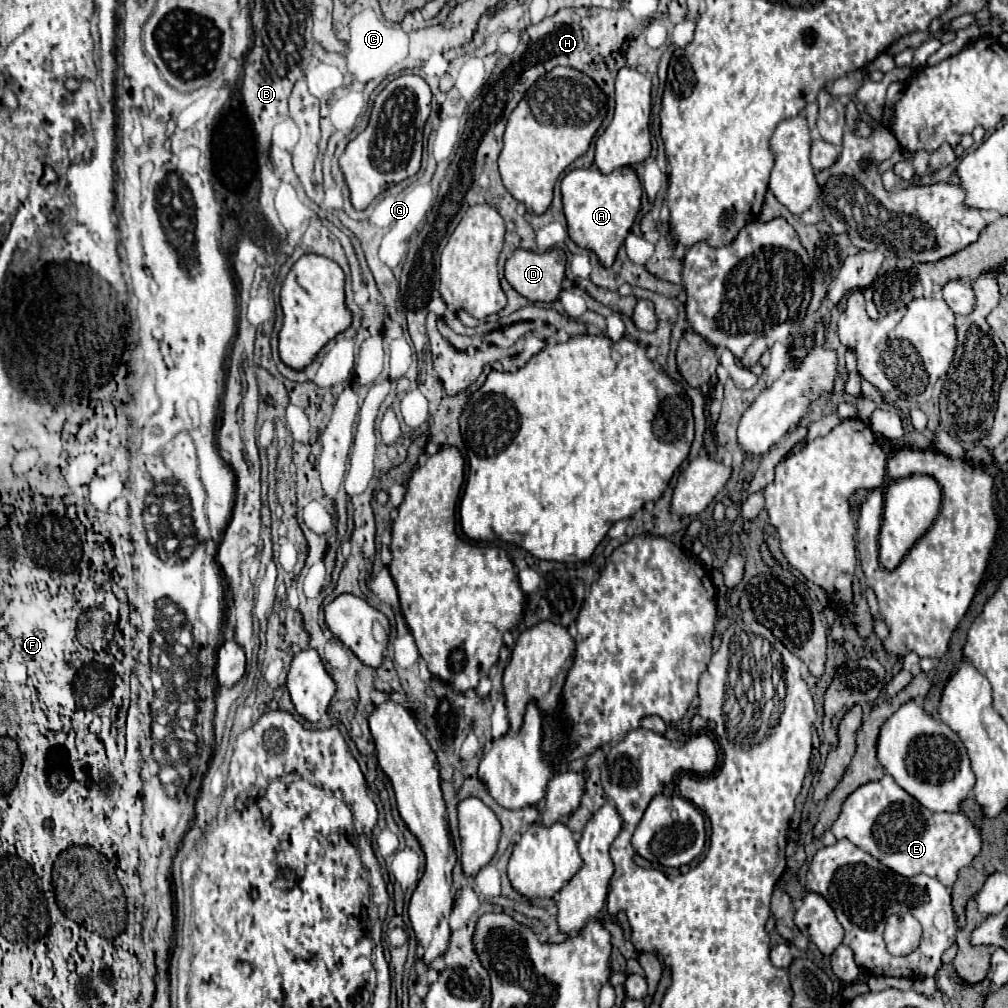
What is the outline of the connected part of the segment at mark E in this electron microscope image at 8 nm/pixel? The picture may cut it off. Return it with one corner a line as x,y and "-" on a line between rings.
891,775
865,783
843,803
839,819
831,827
837,839
849,839
867,851
891,871
913,877
919,873
933,875
945,887
953,887
959,869
967,867
981,851
981,833
963,813
921,811
921,803
901,789

